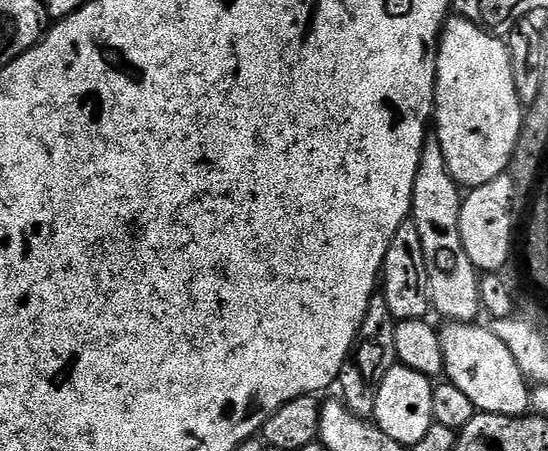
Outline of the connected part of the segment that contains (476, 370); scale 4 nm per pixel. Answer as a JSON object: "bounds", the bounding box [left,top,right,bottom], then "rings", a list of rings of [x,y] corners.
{"bounds":[439,322,532,416],"rings":[[[448,322],[439,327],[442,356],[444,357],[444,374],[447,381],[455,384],[461,392],[466,392],[466,396],[470,396],[470,400],[476,405],[477,411],[502,416],[520,416],[529,413],[532,404],[530,382],[519,370],[518,363],[510,354],[509,348],[502,344],[498,336],[487,325],[480,325],[470,322]]]}

